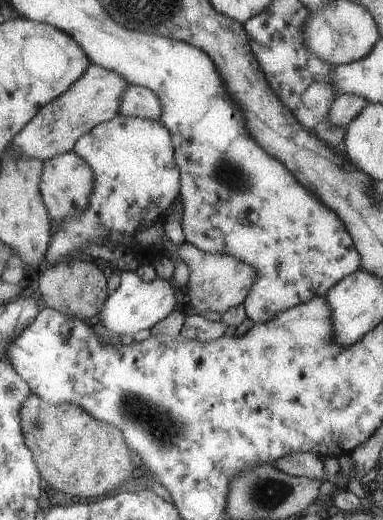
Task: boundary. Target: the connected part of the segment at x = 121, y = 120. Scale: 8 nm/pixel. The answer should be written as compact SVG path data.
M119 114L115 115L113 118L110 118L108 121L100 122L98 125L95 125L91 130L88 130L83 136L79 138L78 146L73 148L72 151L82 158L91 169L91 172L94 174L94 184L92 186L91 192L89 193L87 199L87 206L82 210L81 213L75 215L74 217L69 217L68 219L62 219L59 224L59 229L53 234L48 242L48 247L44 252L45 258L49 264L55 264L61 256L69 254L72 250L80 251L82 256L81 246L86 242L93 242L96 245L105 244L108 242L108 234L113 231L114 233L128 234L133 235L134 232L141 230L143 227L150 225L152 222L163 221L165 220L164 210L170 205L170 202L177 198L179 194L179 171L176 168L174 163L174 154L170 139L169 131L161 124L161 121L152 121L149 119L142 119L139 117L124 117Z

